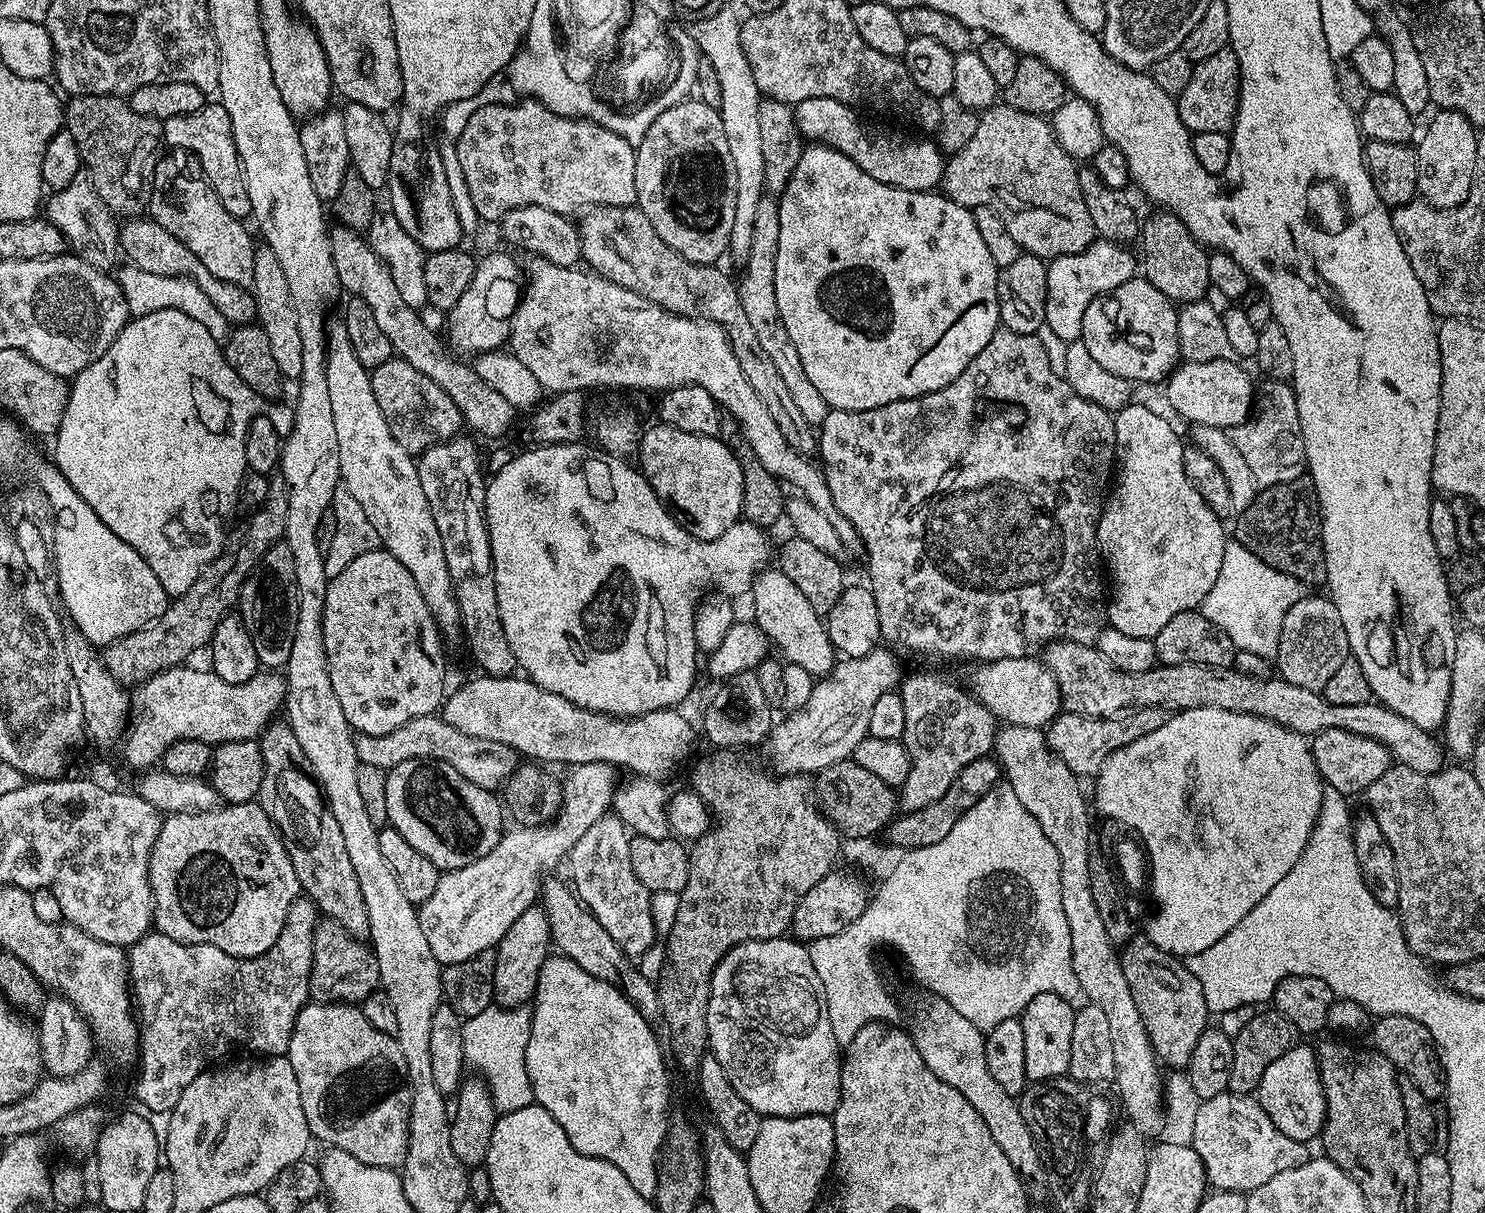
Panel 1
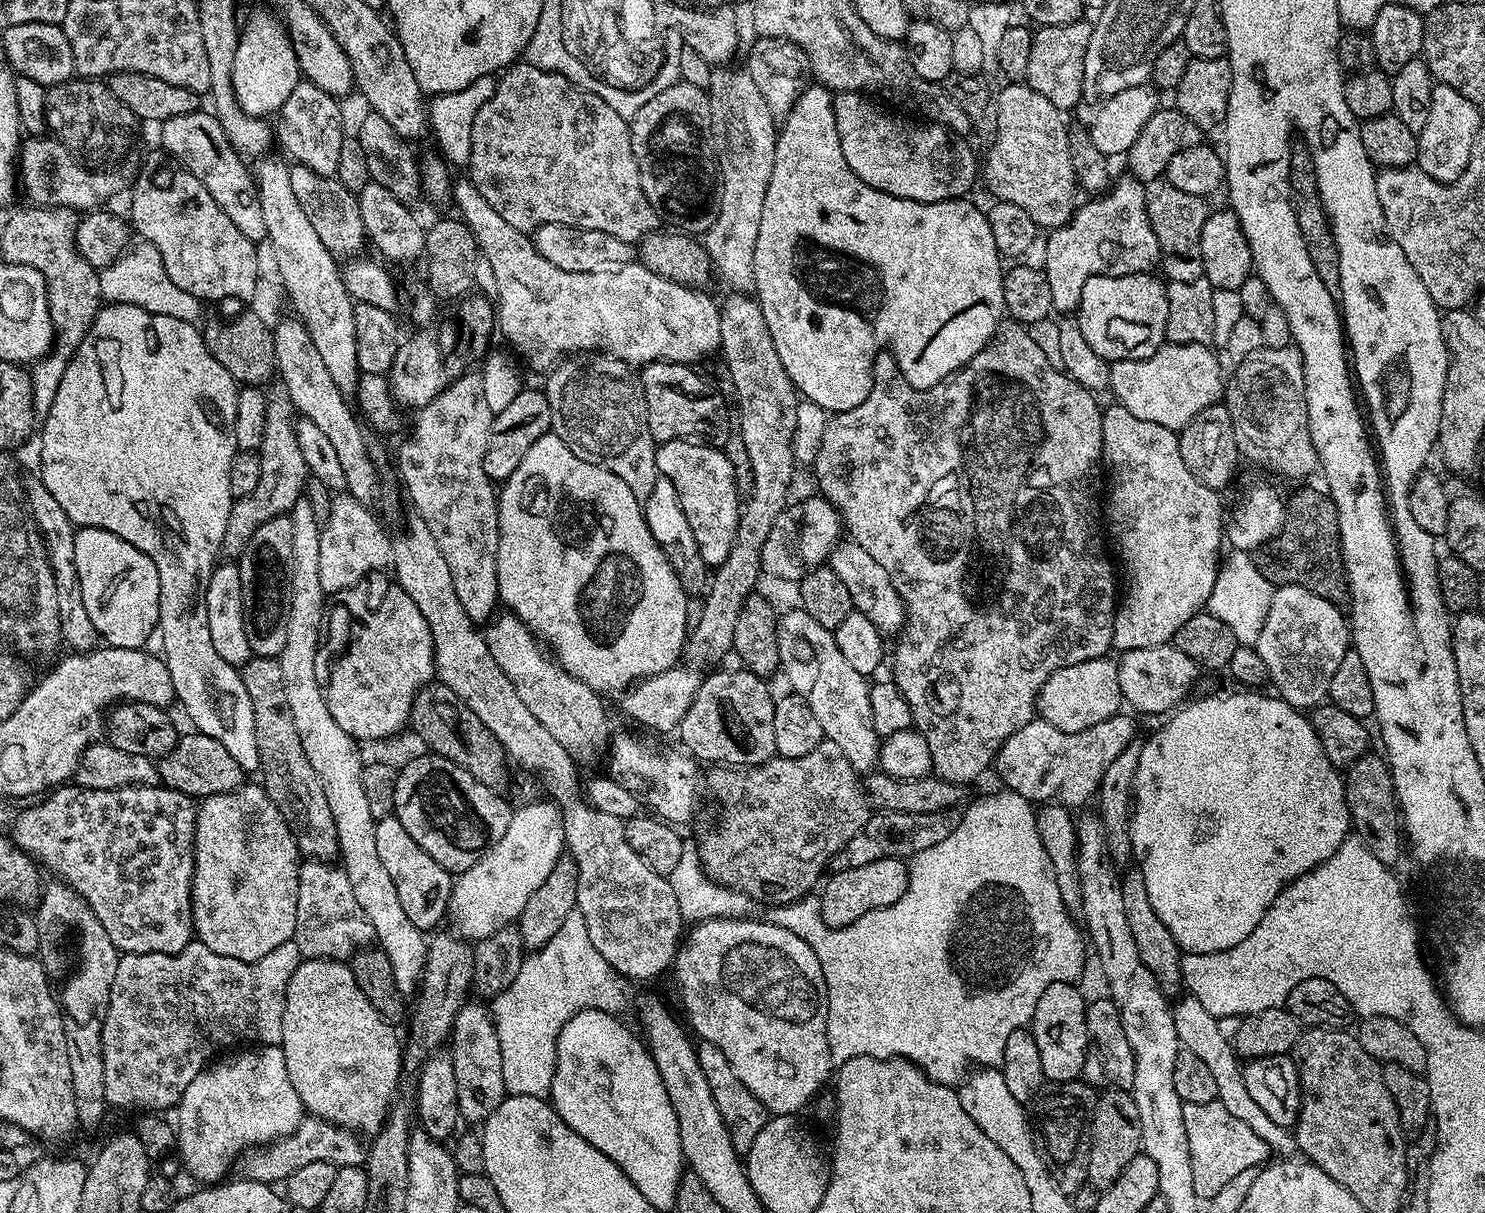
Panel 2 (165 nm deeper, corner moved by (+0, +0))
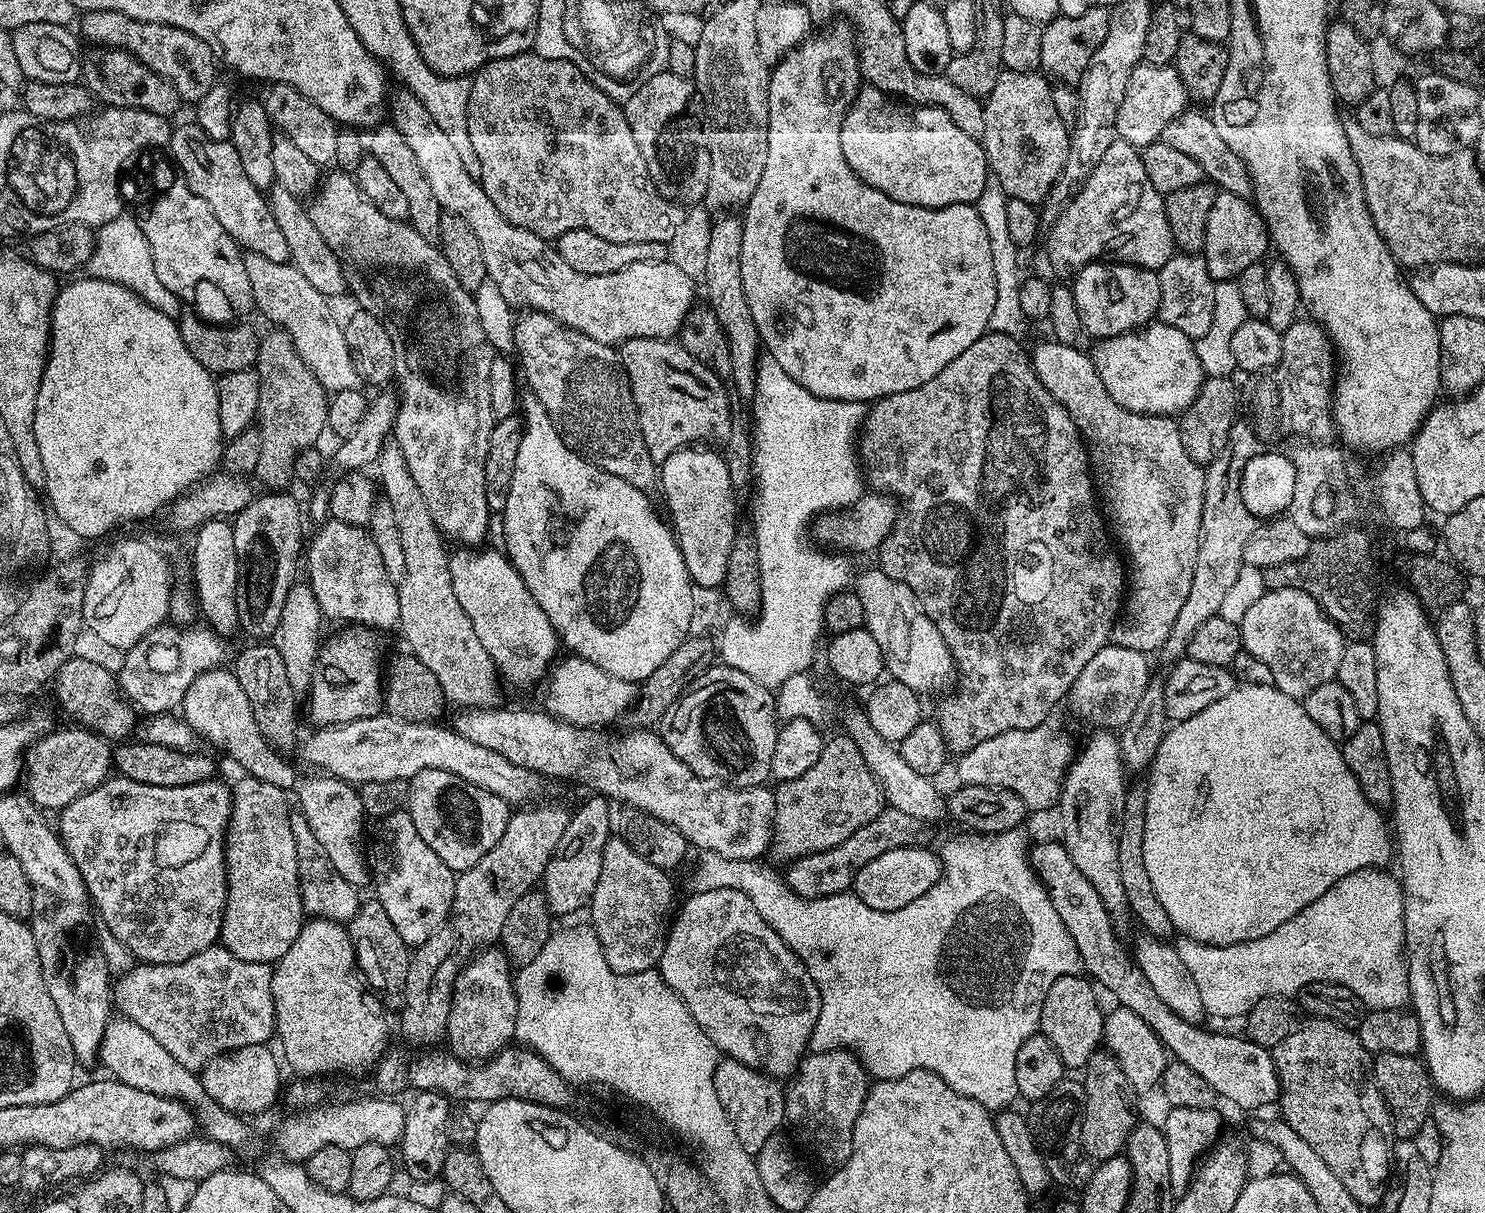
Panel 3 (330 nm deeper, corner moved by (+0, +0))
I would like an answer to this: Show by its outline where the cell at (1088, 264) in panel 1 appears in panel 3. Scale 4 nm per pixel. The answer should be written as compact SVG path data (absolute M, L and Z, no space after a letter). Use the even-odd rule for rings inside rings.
M1117 138L1113 144L1107 148L1106 154L1102 154L1102 162L1098 162L1087 173L1088 176L1084 180L1084 185L1079 185L1078 191L1073 195L1072 199L1065 205L1063 212L1056 217L1054 223L1051 225L1052 233L1048 236L1048 260L1052 263L1054 271L1060 275L1060 278L1068 278L1073 274L1085 268L1086 265L1093 262L1100 262L1107 258L1112 262L1119 262L1121 264L1137 264L1140 268L1150 268L1158 270L1166 262L1170 262L1170 258L1177 251L1176 243L1174 242L1174 234L1170 232L1170 222L1166 218L1166 206L1164 205L1164 196L1158 190L1154 190L1153 184L1150 183L1150 178L1146 178L1146 166L1142 166L1142 158L1140 152L1130 142Z

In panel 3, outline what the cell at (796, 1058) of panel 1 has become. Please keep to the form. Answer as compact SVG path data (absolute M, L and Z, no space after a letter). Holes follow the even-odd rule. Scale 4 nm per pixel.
M719 888L718 890L706 890L705 892L693 891L691 895L692 897L684 905L682 905L683 903L679 905L678 911L675 913L672 926L668 930L666 946L662 950L658 975L676 991L680 1001L690 1010L694 1022L698 1022L698 1026L702 1026L706 1038L710 1038L710 1042L714 1042L717 1053L723 1054L729 1060L742 1062L751 1068L759 1068L761 1072L767 1072L773 1078L791 1077L806 1055L808 1039L814 1028L814 1022L817 1021L818 1010L820 1009L820 991L814 982L814 978L810 978L806 966L790 951L786 942L782 942L779 934L764 921L762 914L758 914L758 910L754 910L754 902L750 902L750 898L746 898L746 894L742 894L733 888Z

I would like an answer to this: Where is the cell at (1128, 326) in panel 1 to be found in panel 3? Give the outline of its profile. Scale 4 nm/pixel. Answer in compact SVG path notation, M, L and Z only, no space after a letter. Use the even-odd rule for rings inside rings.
M1090 263L1075 273L1070 287L1074 302L1078 302L1078 318L1082 318L1084 331L1092 338L1121 336L1143 329L1157 319L1160 311L1159 275L1137 264Z

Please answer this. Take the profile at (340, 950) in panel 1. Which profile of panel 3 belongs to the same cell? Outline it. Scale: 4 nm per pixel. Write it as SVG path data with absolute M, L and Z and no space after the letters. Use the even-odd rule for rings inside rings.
M299 810L289 811L290 830L294 830L294 842L298 850L298 878L300 879L300 901L304 903L305 913L309 917L321 920L347 922L354 918L360 909L362 896L358 888L338 874L331 865L330 858L318 842L317 836L310 830L310 825Z

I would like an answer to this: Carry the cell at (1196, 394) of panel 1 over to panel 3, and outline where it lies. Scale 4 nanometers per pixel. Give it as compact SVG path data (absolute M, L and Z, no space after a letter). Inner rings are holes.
M1153 322L1143 330L1127 332L1121 336L1105 336L1095 341L1096 349L1090 355L1098 370L1098 378L1102 378L1102 386L1114 398L1118 408L1131 412L1141 412L1147 416L1179 417L1194 402L1198 390L1204 385L1205 375L1196 353L1196 345L1182 330L1174 330L1174 326L1166 326Z

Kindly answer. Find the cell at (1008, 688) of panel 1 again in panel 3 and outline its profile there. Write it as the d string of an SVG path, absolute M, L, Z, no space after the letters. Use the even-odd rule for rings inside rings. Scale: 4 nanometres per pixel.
M1108 643L1078 674L1078 678L1072 683L1072 691L1068 693L1067 703L1072 703L1072 712L1081 716L1088 724L1096 724L1100 730L1119 730L1130 722L1134 715L1134 709L1146 694L1146 686L1150 679L1148 673L1149 657L1138 650L1126 650L1126 646Z

